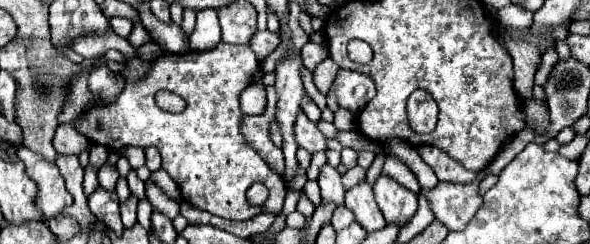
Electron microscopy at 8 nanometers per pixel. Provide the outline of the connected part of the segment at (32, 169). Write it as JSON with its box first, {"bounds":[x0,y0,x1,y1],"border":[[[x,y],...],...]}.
{"bounds":[16,148,72,222],"border":[[[18,148],[16,154],[18,160],[24,162],[26,174],[38,184],[36,208],[42,212],[44,222],[50,222],[50,218],[54,218],[58,212],[72,204],[72,196],[64,186],[58,166],[46,162],[42,156],[30,152],[28,148]]]}

